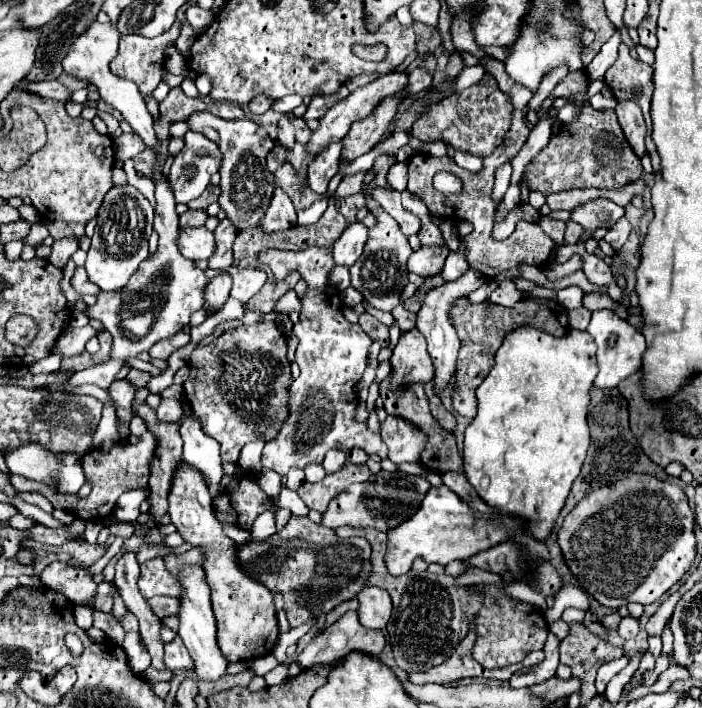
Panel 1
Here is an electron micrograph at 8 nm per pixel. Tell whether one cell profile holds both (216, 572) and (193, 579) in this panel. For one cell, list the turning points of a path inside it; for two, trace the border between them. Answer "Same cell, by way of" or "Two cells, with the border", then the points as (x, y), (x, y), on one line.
Two cells, with the border (204, 571), (207, 584), (210, 588), (212, 609), (217, 621), (217, 640), (219, 646), (221, 647), (222, 654)

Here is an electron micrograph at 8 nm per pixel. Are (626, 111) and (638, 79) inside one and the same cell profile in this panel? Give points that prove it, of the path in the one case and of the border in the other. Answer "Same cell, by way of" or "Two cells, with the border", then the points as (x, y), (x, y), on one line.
Two cells, with the border (616, 101), (625, 101), (628, 99), (633, 99), (636, 100), (637, 104), (639, 104), (639, 106), (641, 107), (647, 127), (645, 138), (646, 152)

